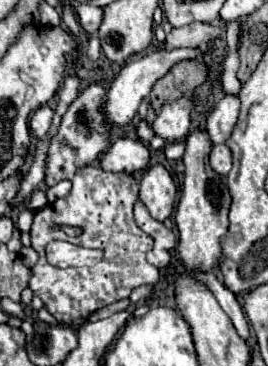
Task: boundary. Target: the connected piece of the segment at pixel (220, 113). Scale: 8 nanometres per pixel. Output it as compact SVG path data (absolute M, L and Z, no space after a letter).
M226 94L212 114L206 120L206 132L210 134L214 144L224 144L226 138L230 138L236 122L238 122L238 110L240 110L240 100L236 96Z

